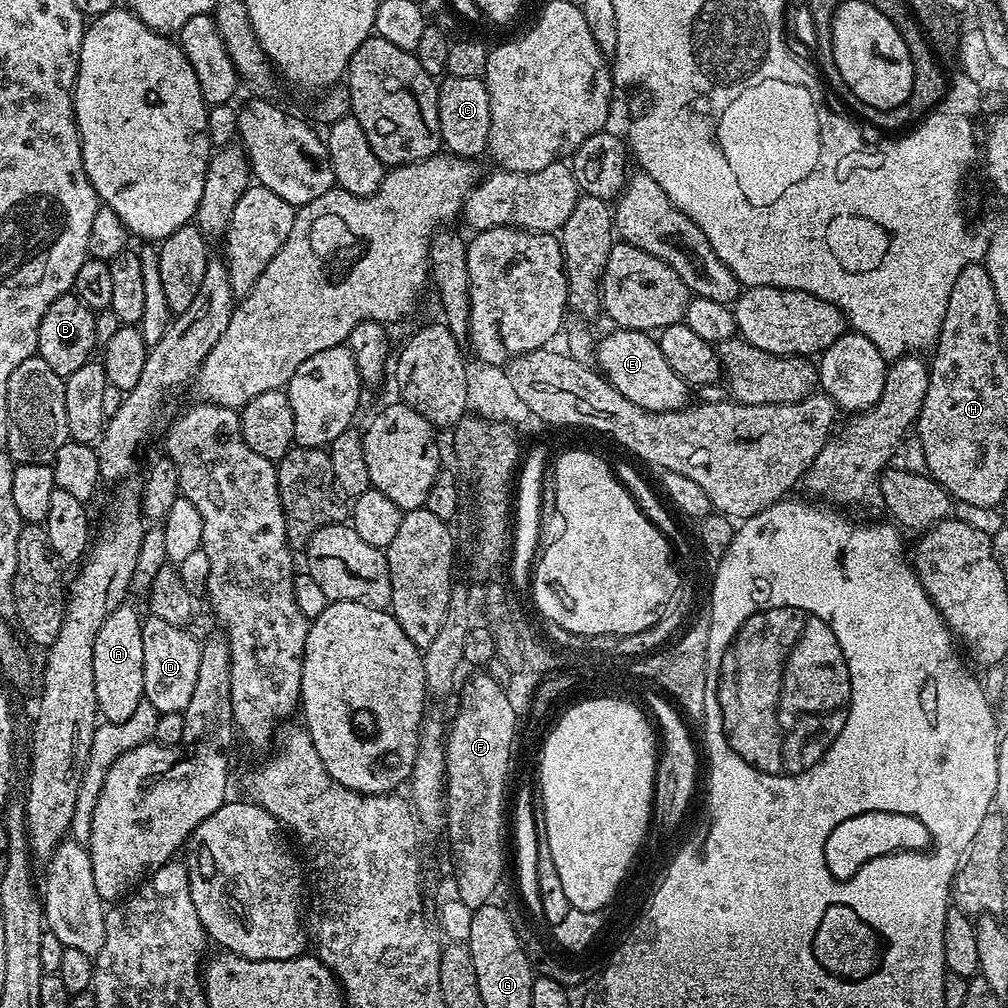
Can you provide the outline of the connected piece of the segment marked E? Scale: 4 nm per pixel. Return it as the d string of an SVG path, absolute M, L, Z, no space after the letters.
M616 328L609 336L599 337L595 345L596 368L599 375L604 376L622 394L622 398L630 398L634 406L642 406L642 410L665 412L685 407L690 400L690 386L674 370L670 370L670 362L662 355L659 339L647 332Z

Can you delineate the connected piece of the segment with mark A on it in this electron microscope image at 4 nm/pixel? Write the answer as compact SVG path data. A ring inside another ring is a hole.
M125 602L118 606L118 610L114 610L114 614L110 614L110 618L106 618L106 622L102 622L102 630L98 630L98 638L94 638L94 694L96 695L96 707L99 715L103 717L109 724L117 724L118 722L126 722L126 718L130 718L130 714L134 714L134 710L138 710L141 700L144 699L144 663L142 662L142 616L139 616L134 609L131 608L131 603Z

